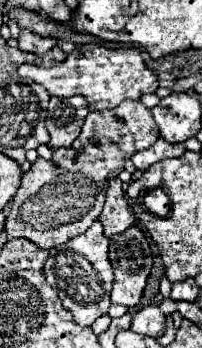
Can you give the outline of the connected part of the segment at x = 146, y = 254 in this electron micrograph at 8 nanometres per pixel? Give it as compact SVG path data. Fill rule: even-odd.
M139 226L127 228L127 232L121 232L119 236L111 238L109 244L109 260L113 266L113 290L111 290L111 302L113 304L123 304L123 306L135 306L141 300L145 280L151 274L151 264L153 264L153 250L151 244L147 242L145 234L139 230Z

